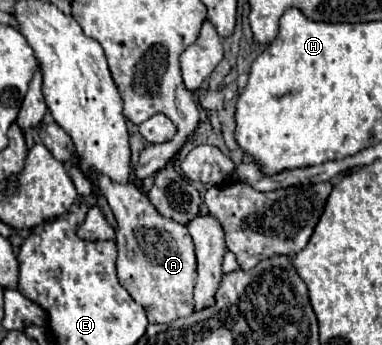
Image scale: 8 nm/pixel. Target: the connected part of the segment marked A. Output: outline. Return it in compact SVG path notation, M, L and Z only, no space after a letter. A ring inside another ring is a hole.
M99 176L103 196L117 218L117 278L121 286L141 304L151 324L169 324L193 312L193 286L197 280L197 260L193 240L185 226L163 218L149 198L135 184L117 184L107 176Z

